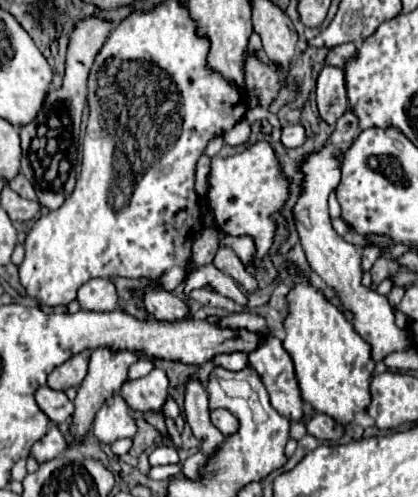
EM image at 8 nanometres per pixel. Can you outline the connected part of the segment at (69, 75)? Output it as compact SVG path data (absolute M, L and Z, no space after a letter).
M98 18L82 20L82 24L78 24L78 28L74 30L74 36L70 36L62 88L50 92L50 96L46 98L46 108L42 108L34 124L26 124L20 128L22 174L30 180L30 184L34 184L38 202L46 206L48 210L58 210L74 190L72 176L76 176L76 154L78 154L78 144L80 144L80 116L82 116L86 94L88 94L86 80L94 64L94 58L100 52L102 44L106 42L110 30L112 30L110 24Z

